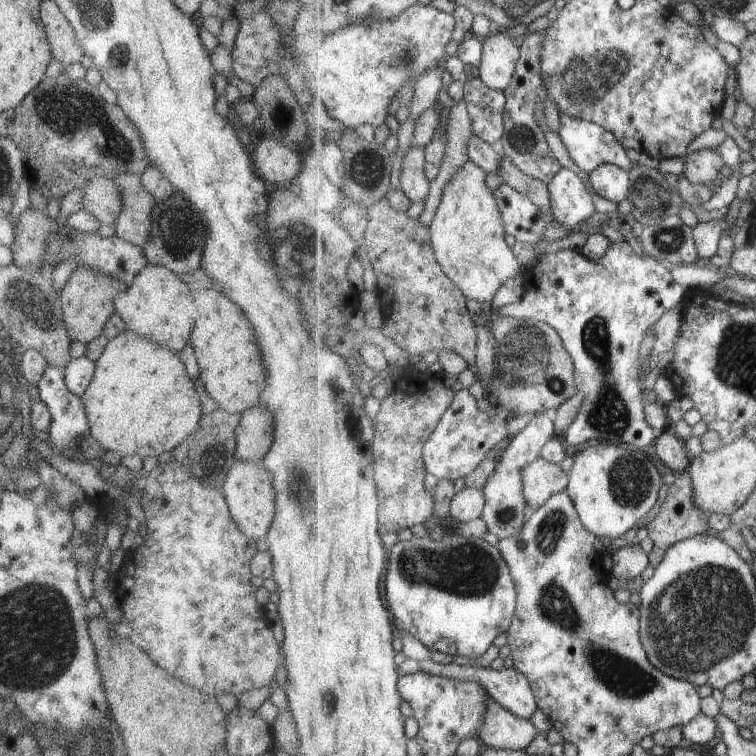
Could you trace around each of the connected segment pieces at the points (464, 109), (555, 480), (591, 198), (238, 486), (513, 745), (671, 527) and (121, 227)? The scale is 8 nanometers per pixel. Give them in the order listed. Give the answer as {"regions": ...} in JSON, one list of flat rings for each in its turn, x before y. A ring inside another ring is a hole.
{"regions":[[[463,100,459,104,454,104,446,113,448,119,445,119,444,129,448,140,445,158,437,178,430,183,429,196,425,200,424,210,419,215,421,224,425,226,430,226,433,222,443,198,445,186,451,182,457,170,461,170,462,166,465,166,465,163,470,160,467,146,469,146,474,130,467,102]],[[543,457,523,468,523,484,528,506,539,510,551,496,565,492,570,483,570,474,565,474,559,463]],[[562,167,551,180,549,187,551,193,551,208,553,208,555,221,566,226,569,231,575,224,579,224,579,222,583,220,590,222,590,219,596,217,595,192,591,189,590,183,583,180,579,174,570,167]],[[237,460,229,468,229,472,227,472,220,487,229,514,237,528,251,540,256,541,263,538,269,530,271,520,273,520,273,490,271,490,269,474,263,468,259,468,255,462]],[[487,692,487,714,479,734,481,742,493,748,521,750,527,748,539,732,530,719,515,716]],[[689,469,677,475,675,482,669,486,667,496,661,505,657,516,646,525,650,538,654,541,654,546,650,552,650,566,657,568,669,548,679,541,710,532,709,516,710,512,703,512,695,504,695,490,693,476]],[[119,174,113,178,121,194,121,212,114,220,113,230,121,240,142,248,149,240,149,230,153,219,153,198,141,186,137,174]]]}

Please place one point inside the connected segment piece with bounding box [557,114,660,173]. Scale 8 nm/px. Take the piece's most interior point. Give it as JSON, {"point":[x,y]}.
{"point":[590,145]}

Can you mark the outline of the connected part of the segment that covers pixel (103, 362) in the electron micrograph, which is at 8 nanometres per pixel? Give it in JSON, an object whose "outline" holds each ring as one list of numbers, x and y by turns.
{"outline":[[125,330,125,332,121,332,121,334,117,334,115,338,107,341,99,357,94,362,93,376,89,381,87,390,81,394,80,399,81,402,83,402,83,408,88,422,88,432,90,435,97,440,105,450,116,451,121,457,129,456,130,454,136,454,140,458,144,456,157,457,161,452,174,449,176,446,181,444,181,441,188,434,191,434,191,432,196,430,202,415,201,403,197,396,197,392,195,392,193,384,191,384,191,380,185,376,185,370,183,370,183,364,181,364,179,356,177,356,177,354,173,354,173,352,169,352,169,350,167,350,165,346,161,346,161,344,147,342,145,338,137,336,133,330]]}

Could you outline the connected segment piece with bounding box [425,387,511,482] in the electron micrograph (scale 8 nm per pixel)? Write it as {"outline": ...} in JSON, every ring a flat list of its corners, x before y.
{"outline":[[463,387,457,392,453,404,441,418,439,426,435,428,433,436,425,442,425,466,427,472,437,479,459,480,465,479,479,468,479,464,491,455,491,448,495,448,503,438,510,437,507,433,507,421,511,414,507,407,493,402,486,411,479,410,477,398]]}

